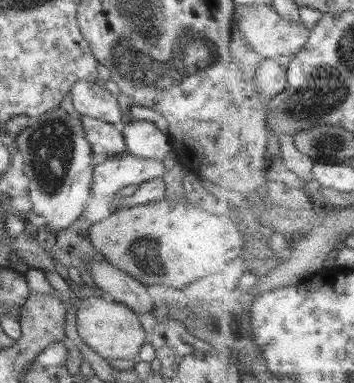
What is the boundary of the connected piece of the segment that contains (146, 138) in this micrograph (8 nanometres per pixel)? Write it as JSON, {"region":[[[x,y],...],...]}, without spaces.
{"region":[[[150,121],[129,122],[120,125],[119,129],[125,142],[126,152],[131,156],[163,161],[164,156],[172,151],[169,137]]]}

